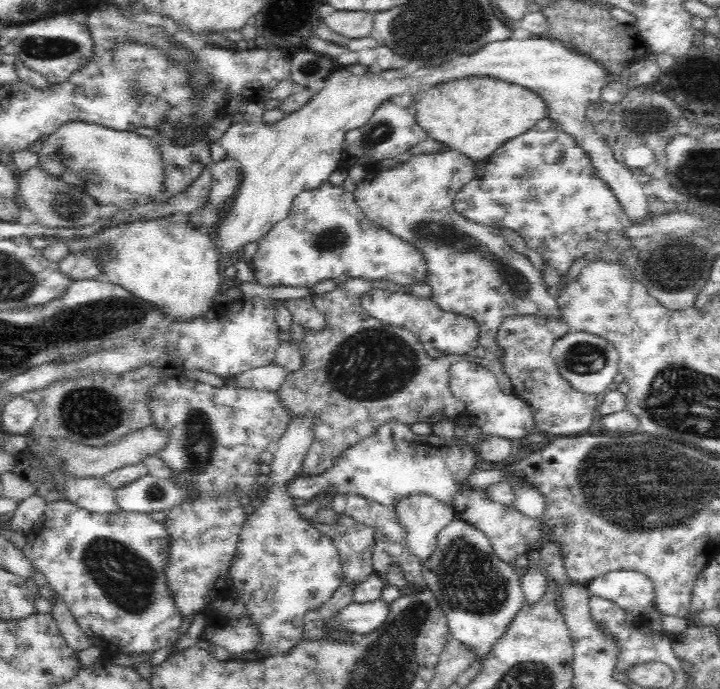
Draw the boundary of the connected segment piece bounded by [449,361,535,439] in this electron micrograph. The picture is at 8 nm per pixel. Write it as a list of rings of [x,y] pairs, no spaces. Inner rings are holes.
[[[456,362],[449,368],[449,385],[454,395],[465,402],[465,416],[482,429],[482,438],[500,436],[508,439],[526,437],[535,431],[534,411],[518,395],[500,391],[496,371],[470,362]]]

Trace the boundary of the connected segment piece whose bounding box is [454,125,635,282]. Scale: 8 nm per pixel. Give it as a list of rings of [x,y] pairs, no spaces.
[[[561,125],[551,126],[546,131],[538,131],[538,129],[534,128],[528,132],[524,132],[520,136],[516,136],[516,138],[505,142],[501,147],[498,147],[486,162],[476,164],[474,180],[468,182],[468,184],[456,194],[456,198],[454,198],[454,208],[461,216],[473,222],[486,224],[488,226],[496,226],[496,224],[498,224],[503,228],[510,228],[516,231],[517,234],[521,236],[526,248],[529,251],[538,253],[538,255],[547,262],[547,266],[550,266],[552,270],[558,272],[563,282],[567,281],[567,275],[570,272],[570,268],[572,268],[572,264],[580,260],[580,258],[584,259],[587,254],[596,253],[597,257],[604,256],[608,259],[618,261],[618,258],[620,258],[622,254],[635,251],[634,244],[632,244],[633,238],[627,235],[627,229],[631,226],[631,223],[628,221],[628,217],[626,217],[618,197],[616,197],[612,189],[608,187],[608,183],[602,180],[602,177],[598,175],[596,167],[592,165],[592,157],[582,149],[582,145],[576,141],[576,137],[570,135],[568,131],[564,131]]]

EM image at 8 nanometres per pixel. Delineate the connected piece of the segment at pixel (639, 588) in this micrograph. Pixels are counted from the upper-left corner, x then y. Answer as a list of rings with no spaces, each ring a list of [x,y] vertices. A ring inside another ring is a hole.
[[[612,571],[586,586],[591,596],[614,601],[630,617],[648,616],[655,609],[655,590],[644,574],[634,571]]]

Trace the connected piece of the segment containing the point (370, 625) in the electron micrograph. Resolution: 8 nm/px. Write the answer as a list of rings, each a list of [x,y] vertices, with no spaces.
[[[384,599],[373,600],[367,603],[354,601],[350,606],[338,612],[337,619],[329,626],[340,624],[362,636],[368,636],[382,628],[386,618],[390,616],[390,603]]]

